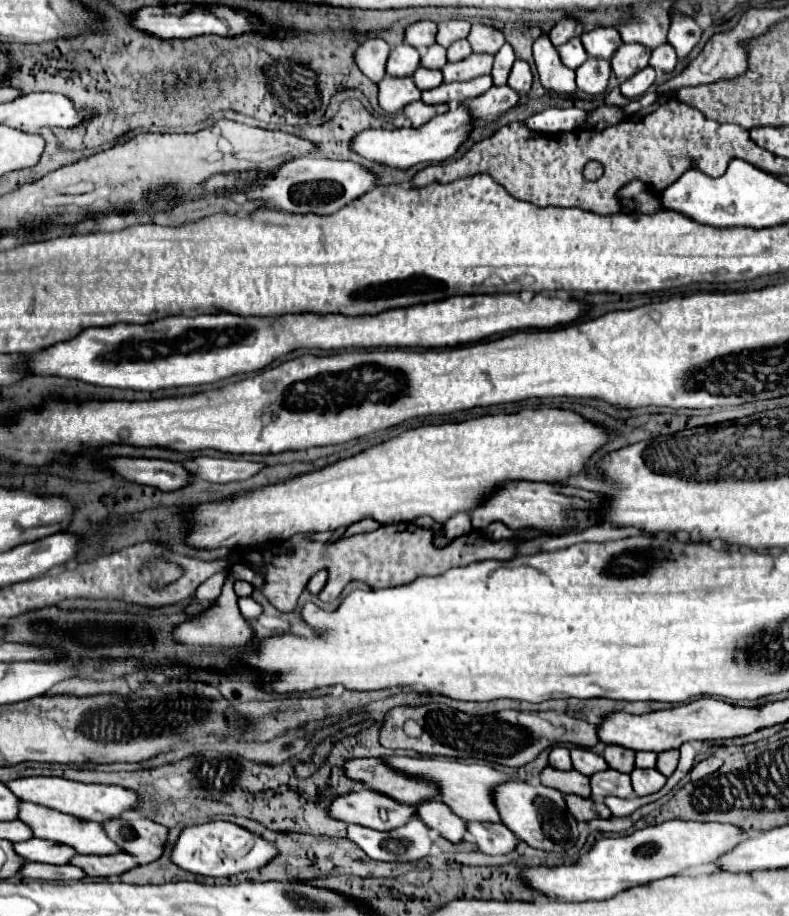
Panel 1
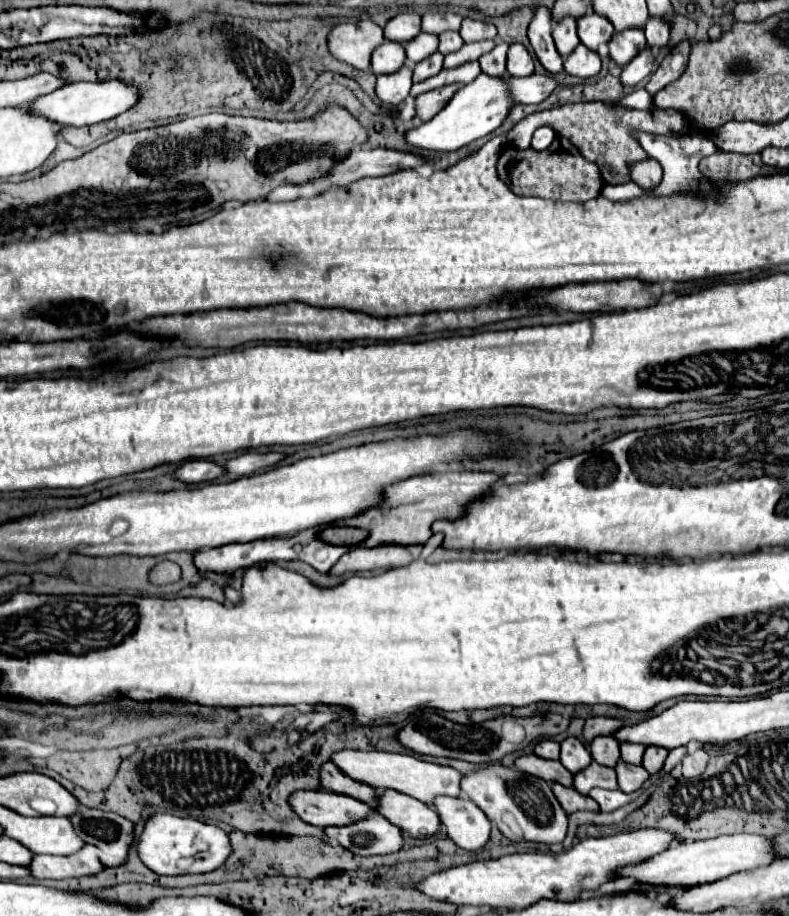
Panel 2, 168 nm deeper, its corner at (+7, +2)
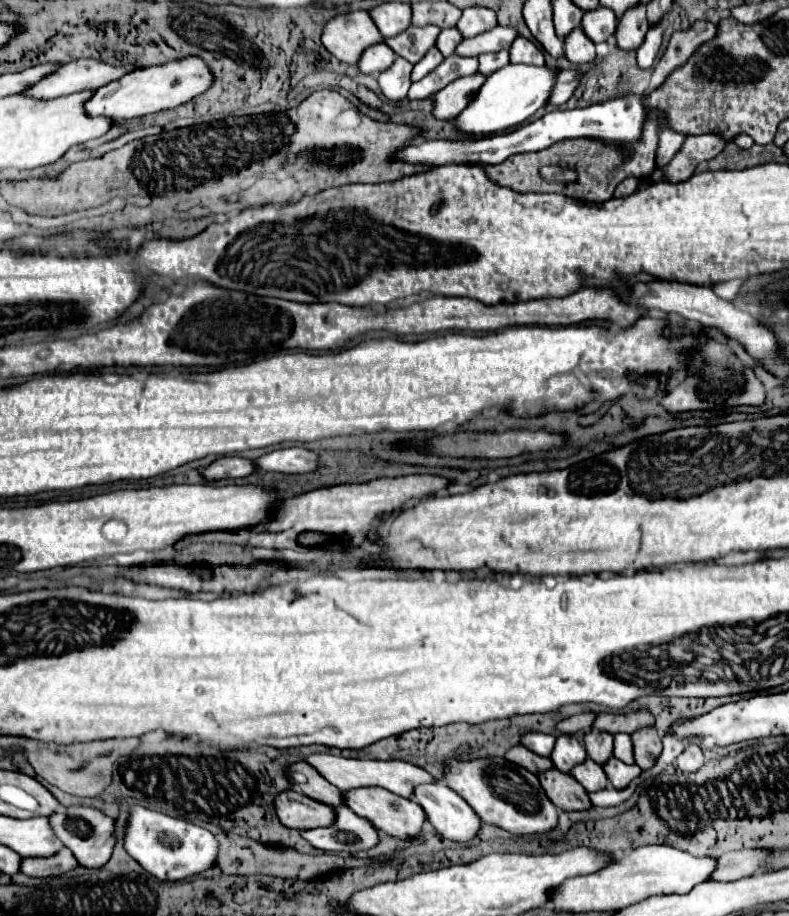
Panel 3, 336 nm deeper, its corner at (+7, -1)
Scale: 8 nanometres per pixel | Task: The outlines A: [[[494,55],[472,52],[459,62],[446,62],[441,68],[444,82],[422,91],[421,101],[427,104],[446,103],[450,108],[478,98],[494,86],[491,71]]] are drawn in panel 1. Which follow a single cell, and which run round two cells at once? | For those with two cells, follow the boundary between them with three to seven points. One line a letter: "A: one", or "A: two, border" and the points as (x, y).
A: two, border (489, 75), (479, 74), (467, 80), (444, 82)

